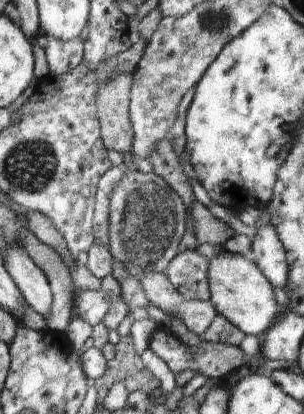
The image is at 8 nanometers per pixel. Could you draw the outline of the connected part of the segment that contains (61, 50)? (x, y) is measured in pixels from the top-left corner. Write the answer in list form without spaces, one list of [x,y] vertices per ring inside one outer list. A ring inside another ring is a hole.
[[[79,37],[68,41],[48,38],[44,50],[49,72],[59,76],[77,68],[83,58],[84,44]]]

